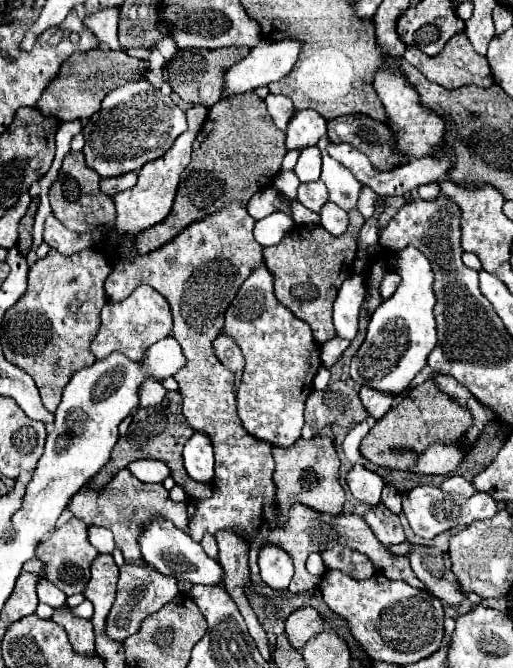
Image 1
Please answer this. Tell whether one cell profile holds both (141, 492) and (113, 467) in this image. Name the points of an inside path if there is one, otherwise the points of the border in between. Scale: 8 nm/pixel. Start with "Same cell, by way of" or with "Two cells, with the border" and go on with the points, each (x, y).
Two cells, with the border (89, 484), (90, 487), (98, 490), (100, 487), (106, 486), (106, 483), (109, 483), (110, 479), (118, 474), (118, 471), (128, 468)

